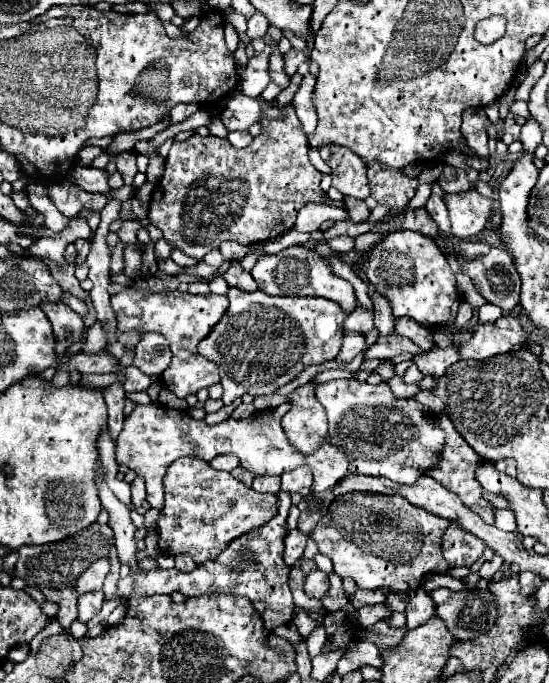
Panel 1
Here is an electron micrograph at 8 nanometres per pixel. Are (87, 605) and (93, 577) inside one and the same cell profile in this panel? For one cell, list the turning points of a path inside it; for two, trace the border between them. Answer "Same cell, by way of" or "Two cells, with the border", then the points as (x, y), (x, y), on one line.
Two cells, with the border (77, 597), (87, 594), (88, 592), (103, 589)

